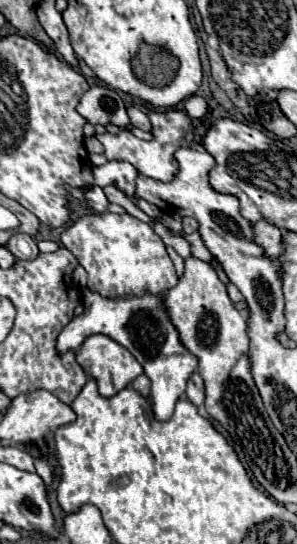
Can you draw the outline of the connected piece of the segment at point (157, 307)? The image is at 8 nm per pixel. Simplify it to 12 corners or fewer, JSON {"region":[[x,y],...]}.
{"region":[[86,290],[58,354],[106,334],[150,378],[168,420],[198,360],[152,294],[112,300]]}

